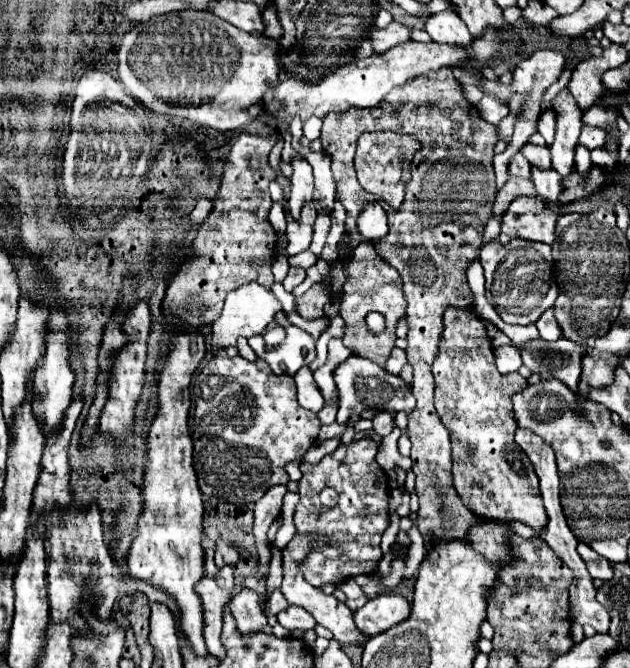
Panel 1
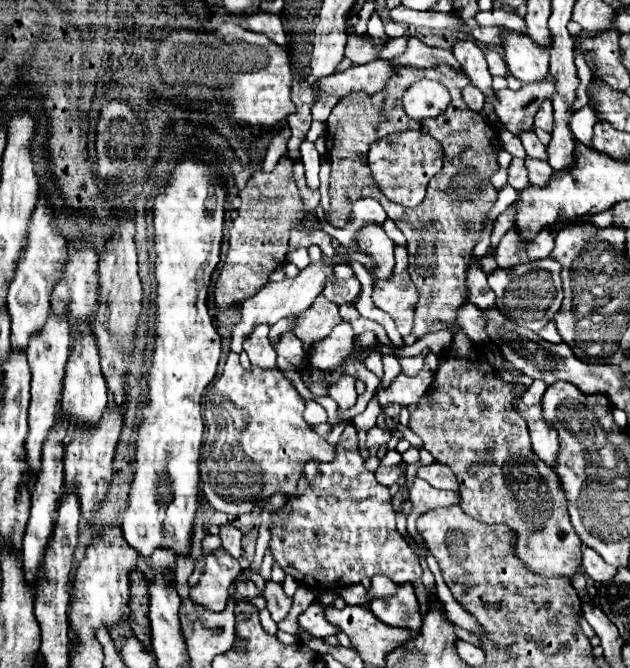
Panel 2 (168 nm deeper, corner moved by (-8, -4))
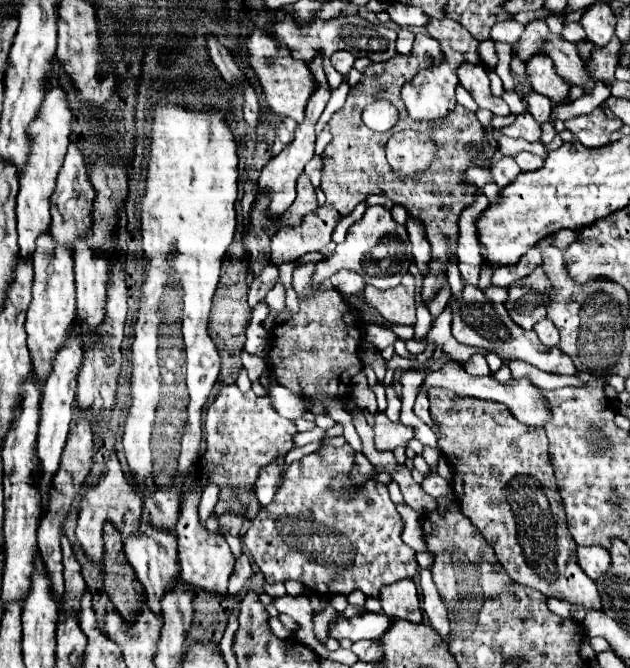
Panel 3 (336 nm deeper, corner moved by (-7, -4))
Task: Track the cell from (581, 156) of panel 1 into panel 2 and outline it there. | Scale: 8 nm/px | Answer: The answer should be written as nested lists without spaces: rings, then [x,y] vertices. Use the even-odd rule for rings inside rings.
[[[586,105],[577,111],[573,117],[571,117],[569,127],[571,127],[571,131],[573,131],[575,139],[579,139],[581,143],[589,145],[589,141],[591,141],[593,137],[593,128],[596,121],[597,118],[594,111],[591,109],[591,107]]]

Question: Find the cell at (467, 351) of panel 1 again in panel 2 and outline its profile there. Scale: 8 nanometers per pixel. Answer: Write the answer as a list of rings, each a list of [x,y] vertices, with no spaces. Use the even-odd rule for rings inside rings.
[[[457,331],[453,347],[435,377],[433,391],[425,401],[419,401],[417,409],[409,417],[409,427],[423,439],[425,449],[437,459],[437,463],[447,465],[455,473],[459,481],[461,509],[467,515],[481,523],[505,523],[517,535],[515,555],[529,571],[539,573],[541,577],[571,579],[581,569],[581,541],[569,521],[567,497],[555,471],[535,457],[527,423],[513,407],[513,399],[521,393],[523,387],[507,385],[497,379],[497,373],[487,363],[485,353],[477,349],[477,345],[463,331]]]

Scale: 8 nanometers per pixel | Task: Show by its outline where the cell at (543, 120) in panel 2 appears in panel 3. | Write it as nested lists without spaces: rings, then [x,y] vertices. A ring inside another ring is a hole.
[[[532,91],[526,99],[528,99],[528,111],[532,113],[532,117],[534,117],[538,123],[550,121],[550,113],[552,113],[554,103],[552,103],[548,97],[542,97],[540,93],[534,93],[534,91]]]

